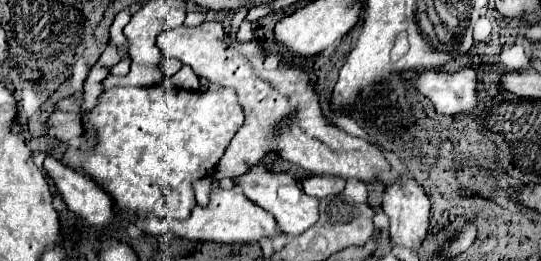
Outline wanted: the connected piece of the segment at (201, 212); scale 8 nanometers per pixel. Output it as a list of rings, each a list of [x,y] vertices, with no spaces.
[[[239,189],[235,191],[213,191],[211,193],[211,203],[207,207],[197,205],[191,215],[183,221],[177,219],[161,219],[161,217],[147,217],[143,221],[135,221],[135,225],[149,233],[149,235],[159,235],[159,233],[175,233],[185,239],[205,239],[205,241],[219,241],[219,243],[257,243],[263,237],[277,237],[281,235],[281,229],[271,213],[261,209],[259,205],[253,205]]]

